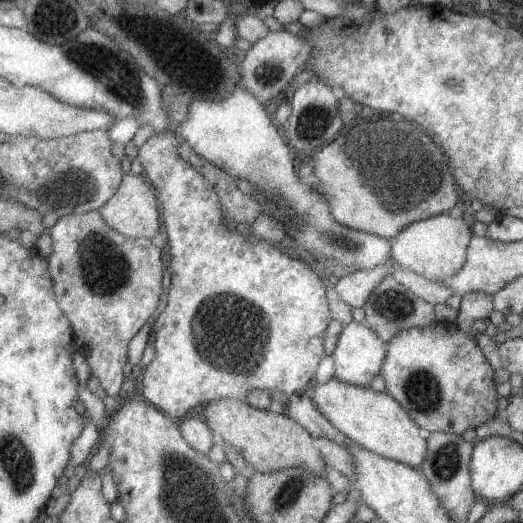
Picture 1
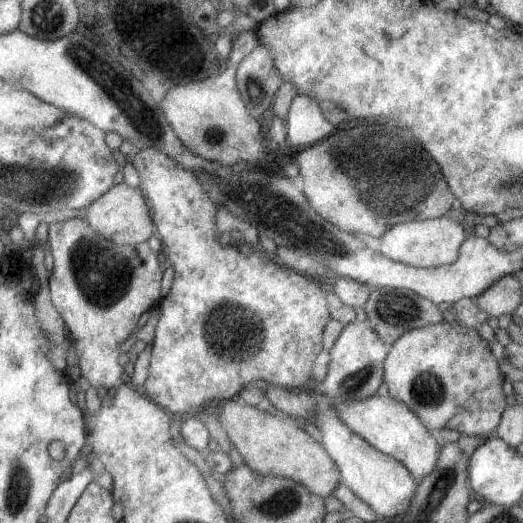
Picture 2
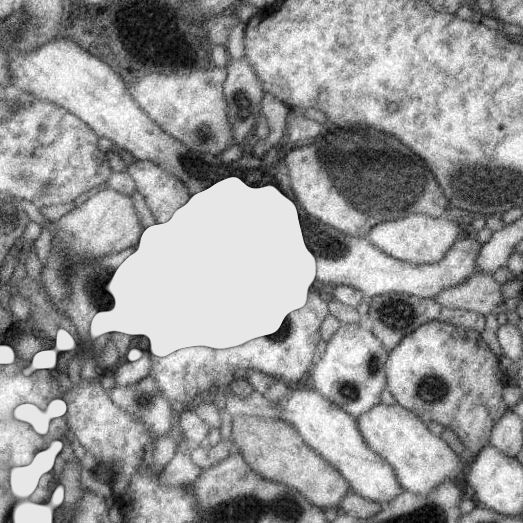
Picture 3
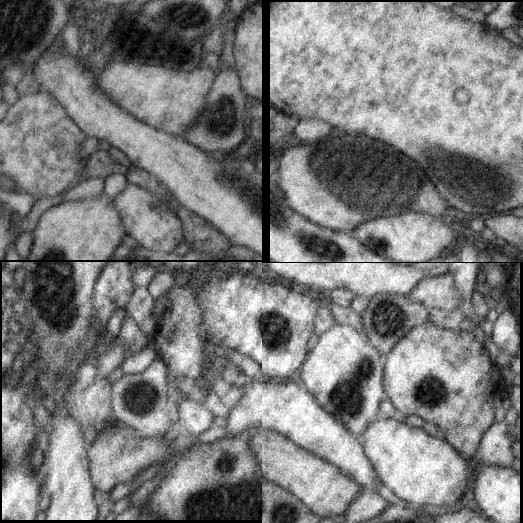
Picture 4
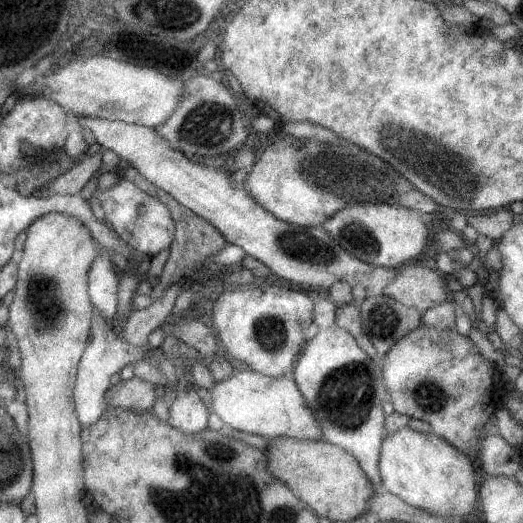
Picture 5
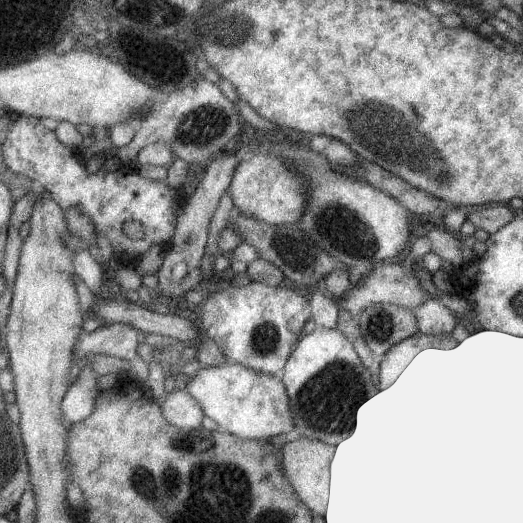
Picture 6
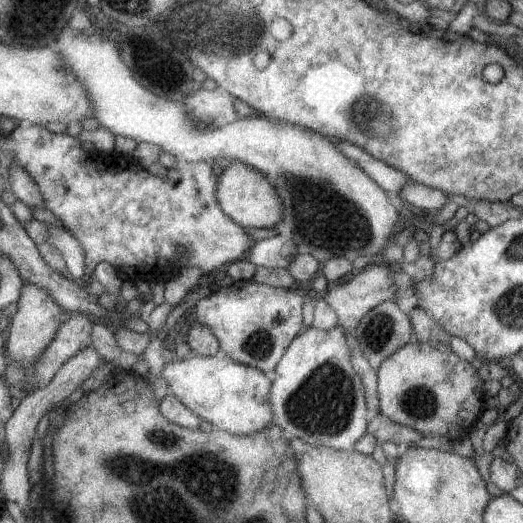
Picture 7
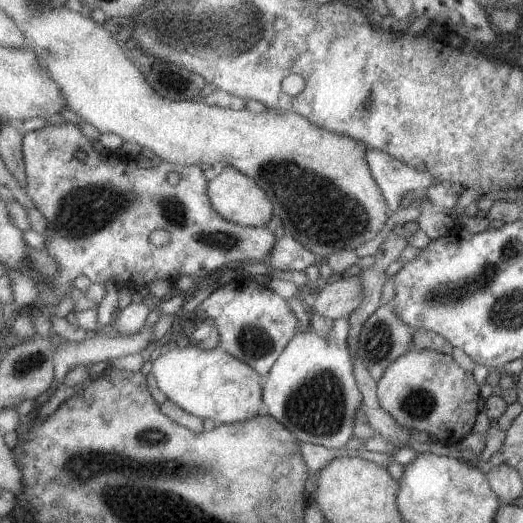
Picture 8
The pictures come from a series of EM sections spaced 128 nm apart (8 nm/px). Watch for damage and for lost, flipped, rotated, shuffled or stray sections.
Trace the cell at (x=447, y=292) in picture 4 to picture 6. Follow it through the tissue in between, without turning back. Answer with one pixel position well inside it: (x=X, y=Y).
(x=396, y=284)

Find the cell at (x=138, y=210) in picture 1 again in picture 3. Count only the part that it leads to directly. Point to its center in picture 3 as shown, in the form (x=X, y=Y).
(x=107, y=223)

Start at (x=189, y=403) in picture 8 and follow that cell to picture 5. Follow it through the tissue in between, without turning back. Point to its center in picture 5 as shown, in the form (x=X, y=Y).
(x=271, y=407)

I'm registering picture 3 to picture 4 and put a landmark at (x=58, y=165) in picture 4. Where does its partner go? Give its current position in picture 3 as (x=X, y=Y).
(x=58, y=167)

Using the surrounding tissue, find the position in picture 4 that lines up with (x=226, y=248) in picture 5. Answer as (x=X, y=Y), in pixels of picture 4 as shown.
(x=226, y=246)

